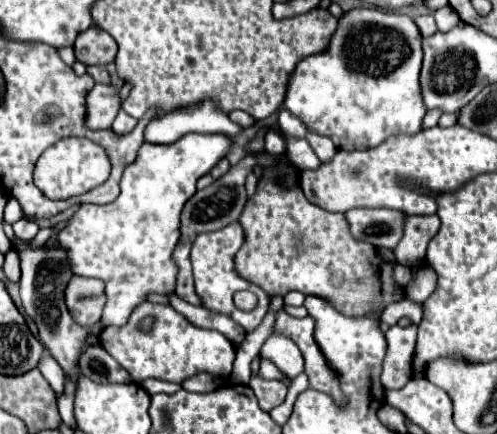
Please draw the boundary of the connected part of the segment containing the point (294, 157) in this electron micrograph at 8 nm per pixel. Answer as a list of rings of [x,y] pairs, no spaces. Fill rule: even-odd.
[[[285,137],[287,141],[287,156],[300,170],[313,170],[321,164],[305,139]]]

